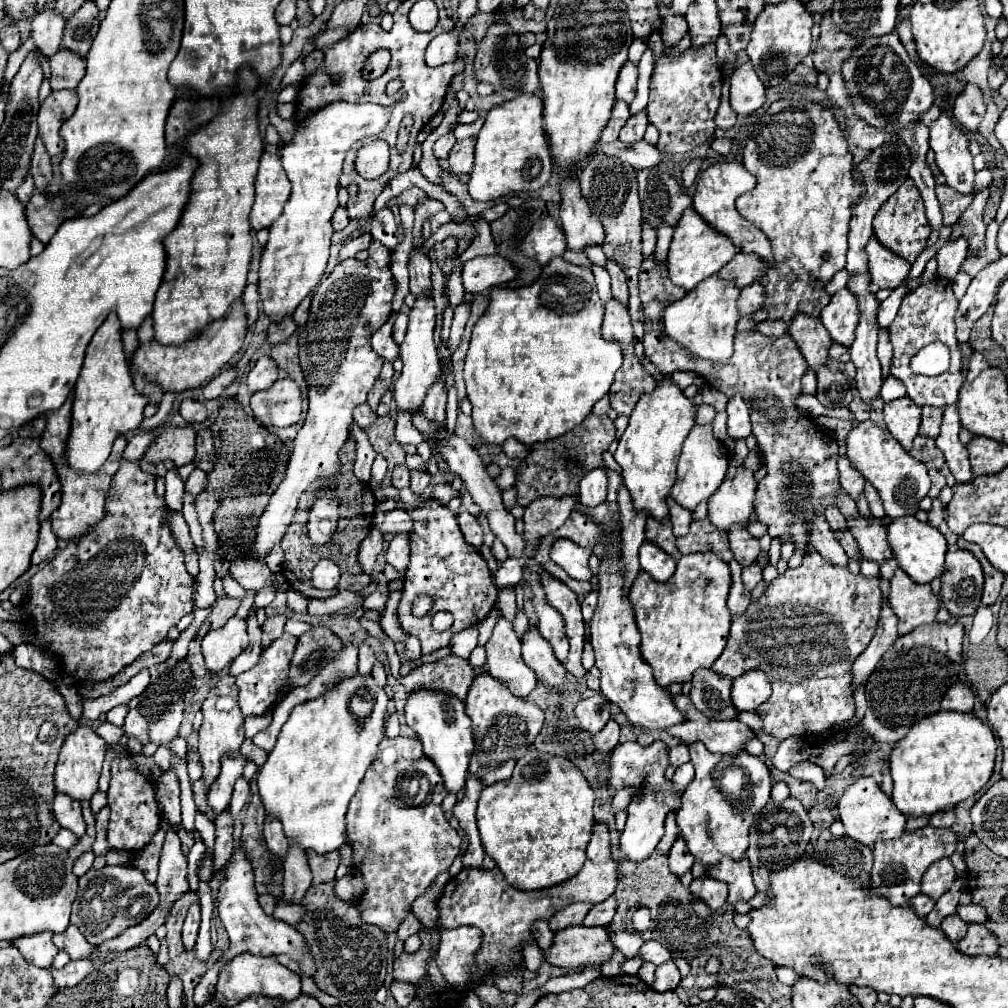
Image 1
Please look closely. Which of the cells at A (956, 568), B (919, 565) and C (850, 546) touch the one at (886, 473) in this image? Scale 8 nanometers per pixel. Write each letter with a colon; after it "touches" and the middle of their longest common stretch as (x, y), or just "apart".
A: apart
B: touches (903, 515)
C: apart

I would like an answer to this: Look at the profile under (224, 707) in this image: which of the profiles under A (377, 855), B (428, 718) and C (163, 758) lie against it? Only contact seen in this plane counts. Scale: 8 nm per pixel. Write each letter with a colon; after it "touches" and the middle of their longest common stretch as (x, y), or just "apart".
A: apart
B: apart
C: apart

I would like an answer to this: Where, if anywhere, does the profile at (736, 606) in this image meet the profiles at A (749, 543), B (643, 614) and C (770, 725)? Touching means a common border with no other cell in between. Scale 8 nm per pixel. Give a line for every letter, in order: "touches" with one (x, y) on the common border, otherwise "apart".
A: touches (738, 562)
B: touches (729, 591)
C: touches (744, 612)

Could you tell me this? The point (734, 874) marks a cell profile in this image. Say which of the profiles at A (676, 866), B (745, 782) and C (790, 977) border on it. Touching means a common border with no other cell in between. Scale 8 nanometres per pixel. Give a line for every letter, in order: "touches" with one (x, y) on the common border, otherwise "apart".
A: apart
B: touches (729, 858)
C: apart

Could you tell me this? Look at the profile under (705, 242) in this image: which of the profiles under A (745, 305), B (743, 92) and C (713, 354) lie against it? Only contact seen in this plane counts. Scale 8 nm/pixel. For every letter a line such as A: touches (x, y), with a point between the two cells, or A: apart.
A: apart
B: apart
C: touches (700, 282)

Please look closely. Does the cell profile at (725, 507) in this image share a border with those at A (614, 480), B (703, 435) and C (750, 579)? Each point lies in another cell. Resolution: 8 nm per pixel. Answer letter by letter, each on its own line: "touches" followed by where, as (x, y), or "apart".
A: apart
B: touches (722, 482)
C: apart

